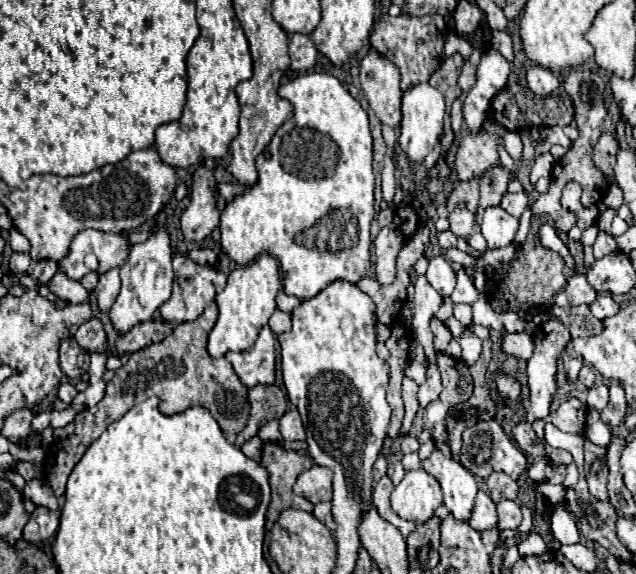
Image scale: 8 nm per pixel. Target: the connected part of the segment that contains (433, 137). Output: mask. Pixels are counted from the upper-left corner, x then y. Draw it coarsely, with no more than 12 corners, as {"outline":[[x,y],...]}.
{"outline":[[430,83],[402,95],[398,145],[420,163],[442,135],[444,95]]}

